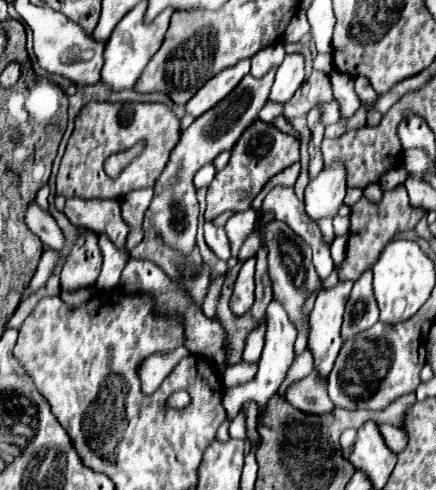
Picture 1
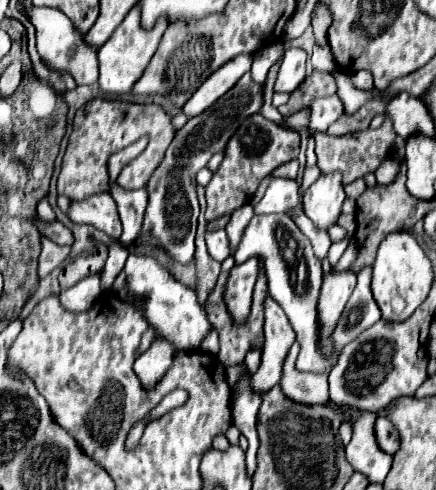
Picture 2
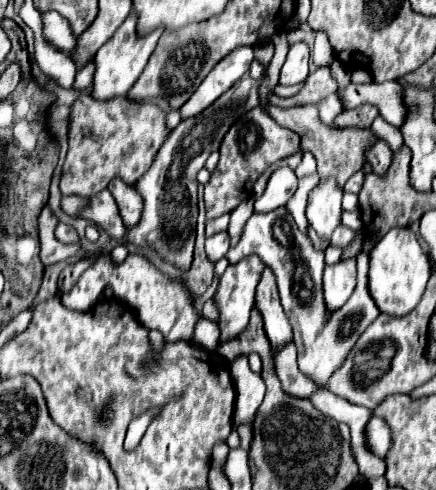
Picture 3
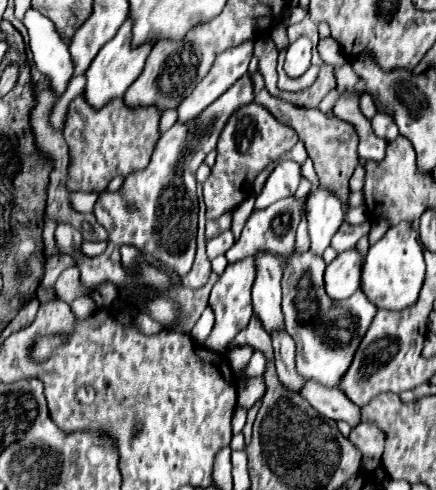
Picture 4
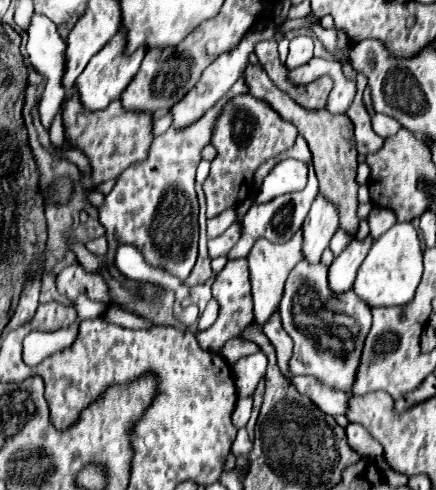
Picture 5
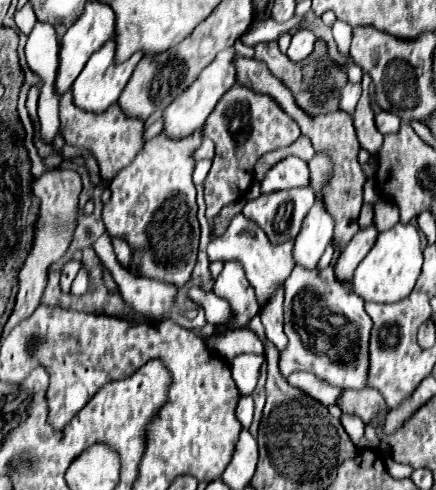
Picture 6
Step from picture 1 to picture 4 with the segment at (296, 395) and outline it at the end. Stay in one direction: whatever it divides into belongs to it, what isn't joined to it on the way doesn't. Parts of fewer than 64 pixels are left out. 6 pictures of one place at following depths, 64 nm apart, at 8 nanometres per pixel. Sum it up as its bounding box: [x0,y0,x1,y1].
[272,332,306,390]

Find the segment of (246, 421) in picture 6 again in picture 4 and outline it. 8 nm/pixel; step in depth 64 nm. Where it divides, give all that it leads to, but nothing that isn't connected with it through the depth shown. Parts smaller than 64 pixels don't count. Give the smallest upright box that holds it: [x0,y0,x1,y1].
[232,407,247,434]

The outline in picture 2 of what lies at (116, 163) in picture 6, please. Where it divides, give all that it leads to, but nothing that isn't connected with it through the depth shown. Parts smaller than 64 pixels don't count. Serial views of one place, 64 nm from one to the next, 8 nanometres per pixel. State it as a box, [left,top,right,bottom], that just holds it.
[58,98,174,200]

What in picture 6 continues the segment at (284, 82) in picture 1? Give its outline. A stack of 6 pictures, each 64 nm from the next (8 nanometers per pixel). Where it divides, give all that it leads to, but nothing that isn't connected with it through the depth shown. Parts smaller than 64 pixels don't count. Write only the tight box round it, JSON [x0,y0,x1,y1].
[288,28,316,60]

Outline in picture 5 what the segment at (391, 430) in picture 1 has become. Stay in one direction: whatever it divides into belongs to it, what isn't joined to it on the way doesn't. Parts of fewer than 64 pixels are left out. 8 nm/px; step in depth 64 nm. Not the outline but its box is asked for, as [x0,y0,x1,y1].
[346,422,384,460]

